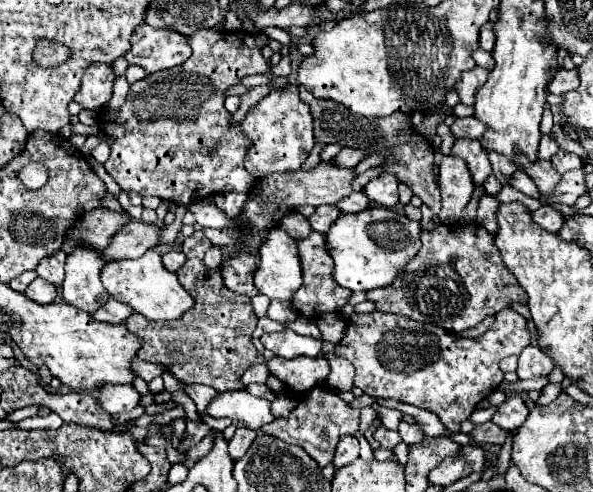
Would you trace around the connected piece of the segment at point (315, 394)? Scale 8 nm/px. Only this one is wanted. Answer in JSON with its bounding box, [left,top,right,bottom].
[263,387,359,467]

